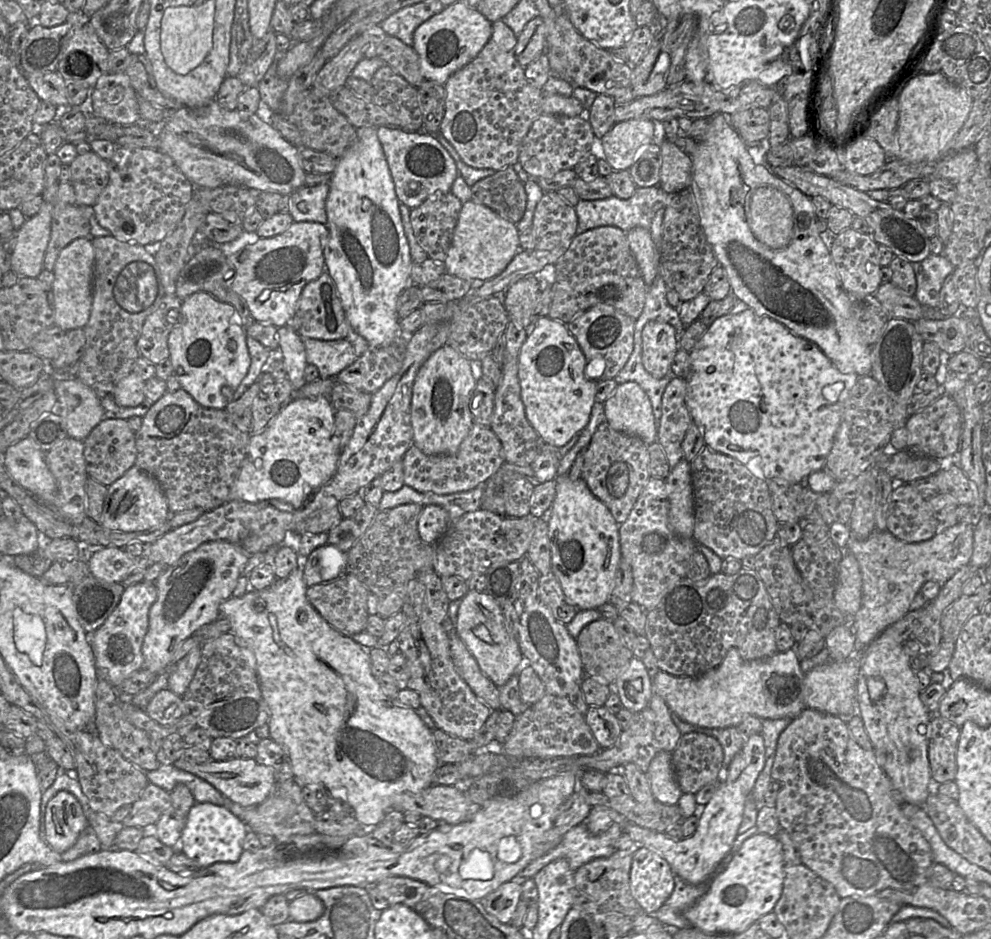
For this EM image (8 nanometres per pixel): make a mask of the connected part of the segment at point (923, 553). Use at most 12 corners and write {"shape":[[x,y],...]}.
{"shape":[[975,520],[929,540],[875,530],[845,550],[862,575],[859,648],[909,612],[926,582],[970,563]]}

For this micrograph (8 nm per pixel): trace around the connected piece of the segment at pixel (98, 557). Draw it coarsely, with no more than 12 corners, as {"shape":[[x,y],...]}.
{"shape":[[124,548],[90,554],[88,574],[121,583],[136,563]]}

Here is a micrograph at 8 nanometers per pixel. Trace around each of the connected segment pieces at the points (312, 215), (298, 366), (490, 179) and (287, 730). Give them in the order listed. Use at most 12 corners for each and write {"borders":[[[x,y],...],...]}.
{"borders":[[[329,182],[290,194],[294,222],[326,224]],[[277,328],[278,351],[293,394],[305,383],[303,338]],[[506,167],[471,186],[471,200],[517,224],[524,182]],[[306,596],[223,601],[270,737],[363,828],[431,786],[432,730]]]}

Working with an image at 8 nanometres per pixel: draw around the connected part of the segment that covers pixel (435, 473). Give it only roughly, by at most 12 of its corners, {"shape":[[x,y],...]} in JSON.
{"shape":[[474,423],[453,455],[412,444],[404,484],[446,495],[484,483],[505,463],[489,428]]}

